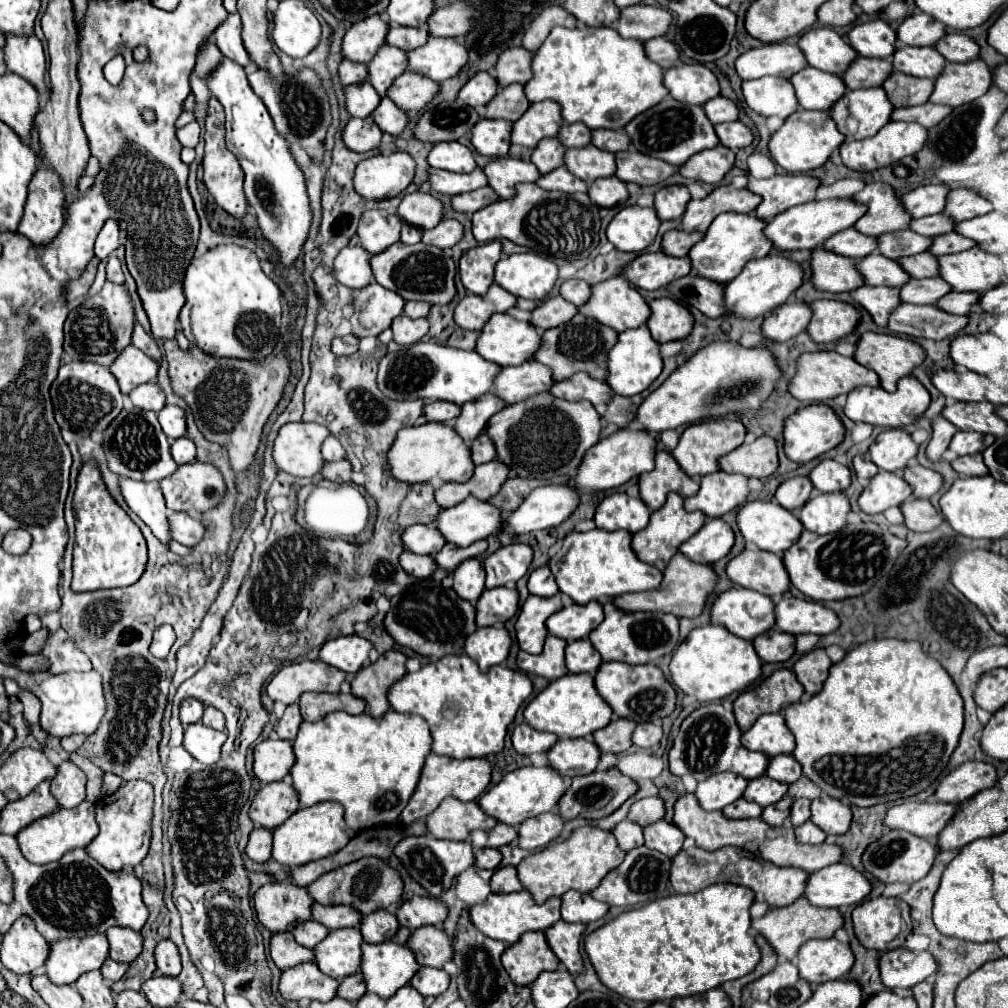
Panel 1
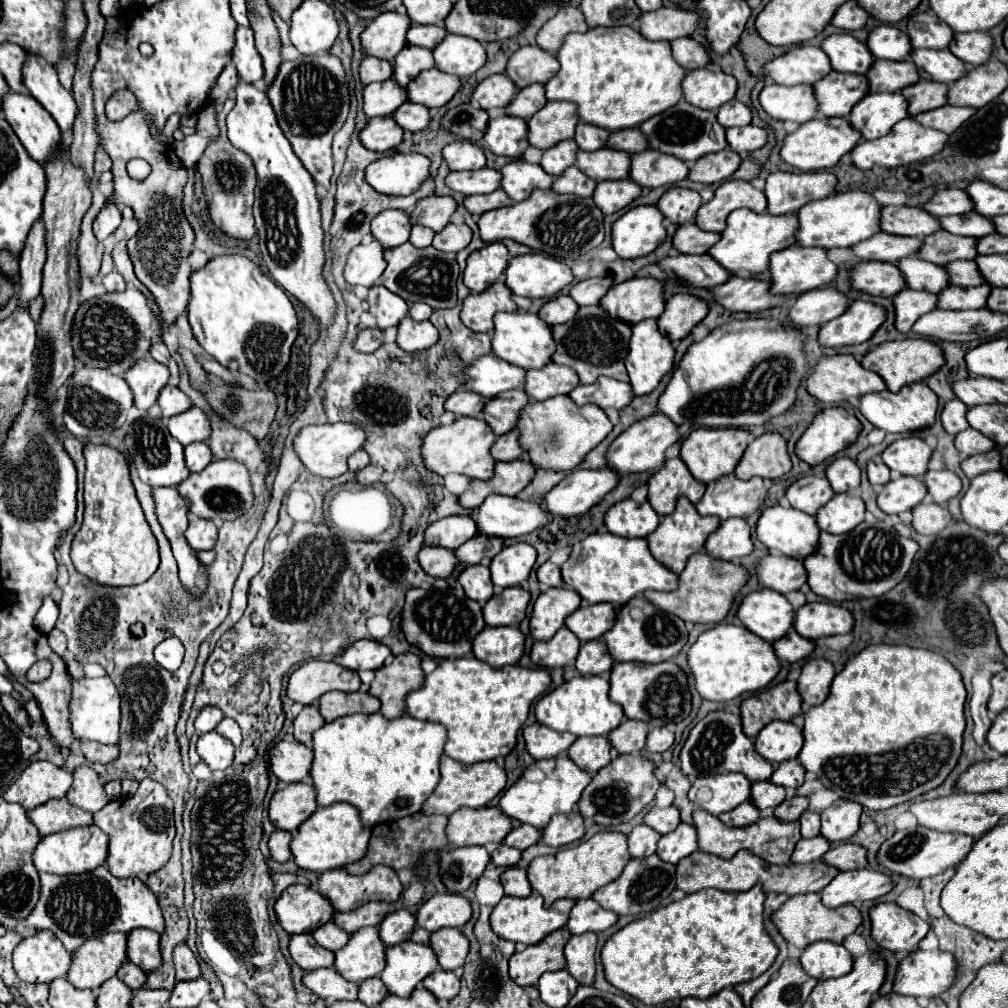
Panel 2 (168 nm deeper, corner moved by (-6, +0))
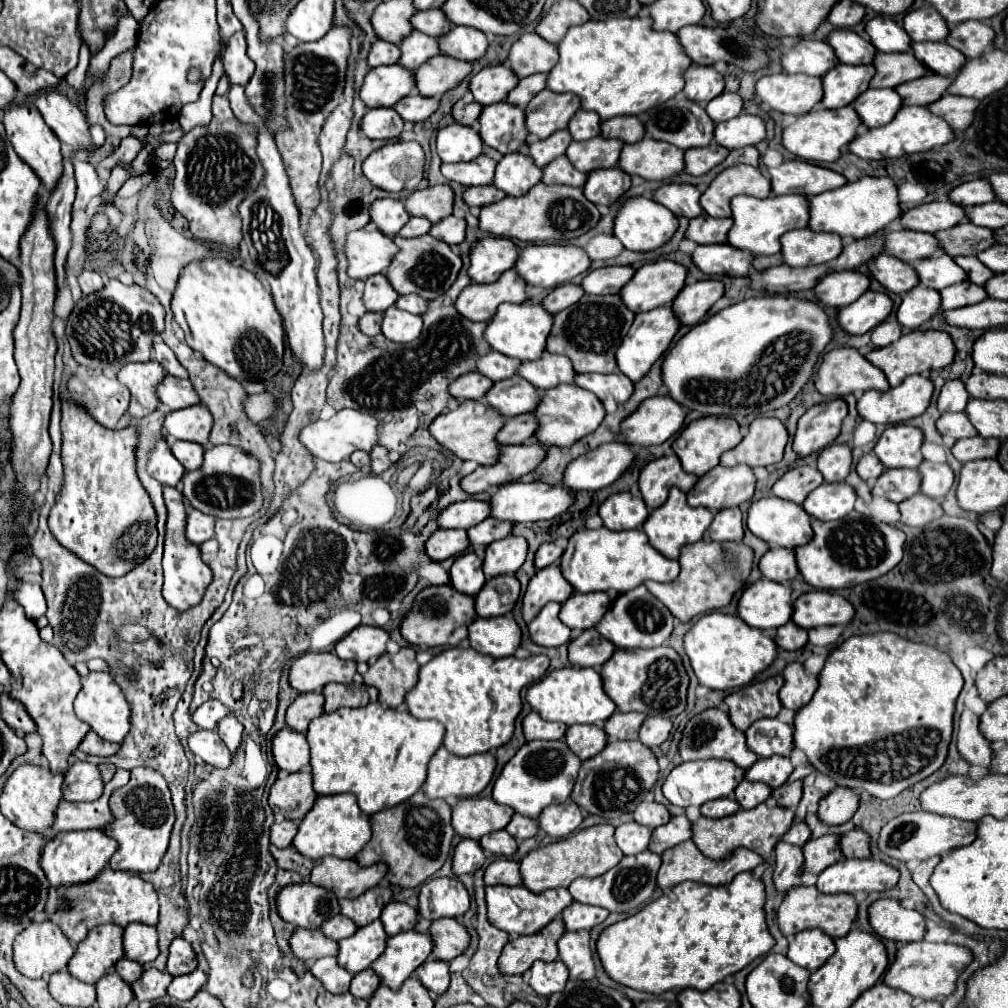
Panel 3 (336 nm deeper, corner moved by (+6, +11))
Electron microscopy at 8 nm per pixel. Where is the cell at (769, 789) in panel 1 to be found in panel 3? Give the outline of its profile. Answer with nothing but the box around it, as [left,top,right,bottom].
[734,779,772,809]

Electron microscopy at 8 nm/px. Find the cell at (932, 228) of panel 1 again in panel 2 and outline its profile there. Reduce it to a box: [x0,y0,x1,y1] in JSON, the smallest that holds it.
[940,212,996,236]

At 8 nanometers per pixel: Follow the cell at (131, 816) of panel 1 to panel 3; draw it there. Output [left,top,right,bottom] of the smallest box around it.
[104,767,174,873]

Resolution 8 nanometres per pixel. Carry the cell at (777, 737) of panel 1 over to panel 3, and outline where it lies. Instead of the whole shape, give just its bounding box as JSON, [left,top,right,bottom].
[746,719,792,757]

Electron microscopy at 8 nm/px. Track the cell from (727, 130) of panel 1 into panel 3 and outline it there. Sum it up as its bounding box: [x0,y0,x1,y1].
[714,113,766,149]

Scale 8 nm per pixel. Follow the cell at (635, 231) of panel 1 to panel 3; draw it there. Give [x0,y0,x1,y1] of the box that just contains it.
[614,197,678,251]

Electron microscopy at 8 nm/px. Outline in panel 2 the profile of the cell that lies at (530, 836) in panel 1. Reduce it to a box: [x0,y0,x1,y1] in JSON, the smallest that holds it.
[542,810,586,848]

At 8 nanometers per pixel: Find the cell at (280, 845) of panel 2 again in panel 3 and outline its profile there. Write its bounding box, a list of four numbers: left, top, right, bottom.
[270,821,298,847]

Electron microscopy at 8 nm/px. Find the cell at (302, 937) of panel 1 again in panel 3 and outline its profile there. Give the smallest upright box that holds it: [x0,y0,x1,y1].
[320,915,358,941]

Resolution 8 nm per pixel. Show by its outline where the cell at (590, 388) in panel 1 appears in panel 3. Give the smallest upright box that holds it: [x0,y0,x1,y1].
[574,373,634,403]

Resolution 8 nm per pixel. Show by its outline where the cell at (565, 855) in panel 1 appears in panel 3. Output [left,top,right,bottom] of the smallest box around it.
[520,823,624,893]

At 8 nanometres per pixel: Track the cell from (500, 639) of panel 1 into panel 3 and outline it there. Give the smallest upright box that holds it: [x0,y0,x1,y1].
[468,617,520,657]

